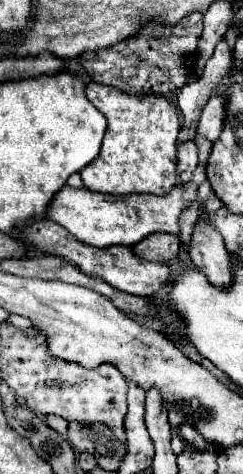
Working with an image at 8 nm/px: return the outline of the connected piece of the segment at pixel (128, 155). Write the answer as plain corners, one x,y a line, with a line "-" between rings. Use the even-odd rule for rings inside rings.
89,83
89,101
107,117
107,133
101,153
81,169
83,185
91,191
111,195
153,193
167,195
177,183
177,135
181,129
179,111
159,95
127,95
115,87

